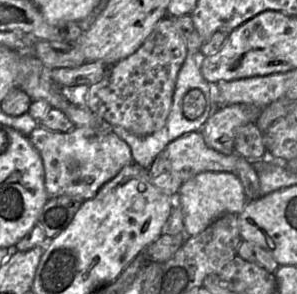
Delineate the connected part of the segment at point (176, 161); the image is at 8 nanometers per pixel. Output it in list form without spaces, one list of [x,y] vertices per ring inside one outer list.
[[[198,131],[173,140],[162,153],[172,173],[181,179],[182,184],[205,171],[237,173],[238,161],[244,158],[235,152],[225,155],[208,147]]]

